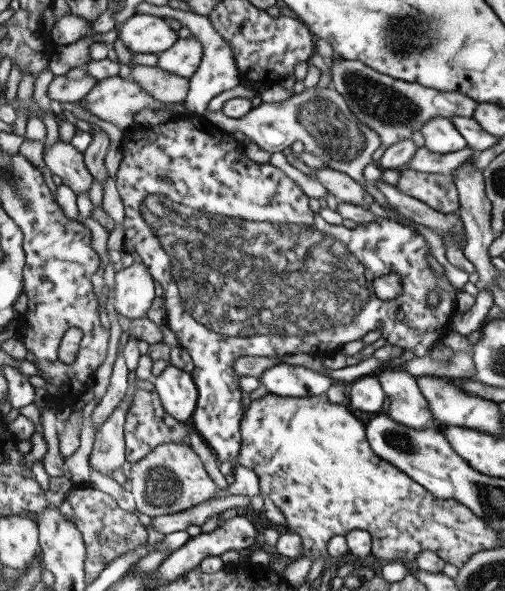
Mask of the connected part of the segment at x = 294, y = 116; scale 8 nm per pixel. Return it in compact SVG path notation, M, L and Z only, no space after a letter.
M333 86L326 88L310 87L301 94L291 94L289 100L283 102L262 102L253 107L241 118L229 118L223 111L205 112L205 118L217 129L231 134L239 130L251 138L255 144L273 152L283 152L293 142L301 140L304 149L313 156L319 156L328 167L348 174L365 189L364 169L372 162L373 152L382 144L379 135L371 127L365 128L348 107L345 98L336 92Z

